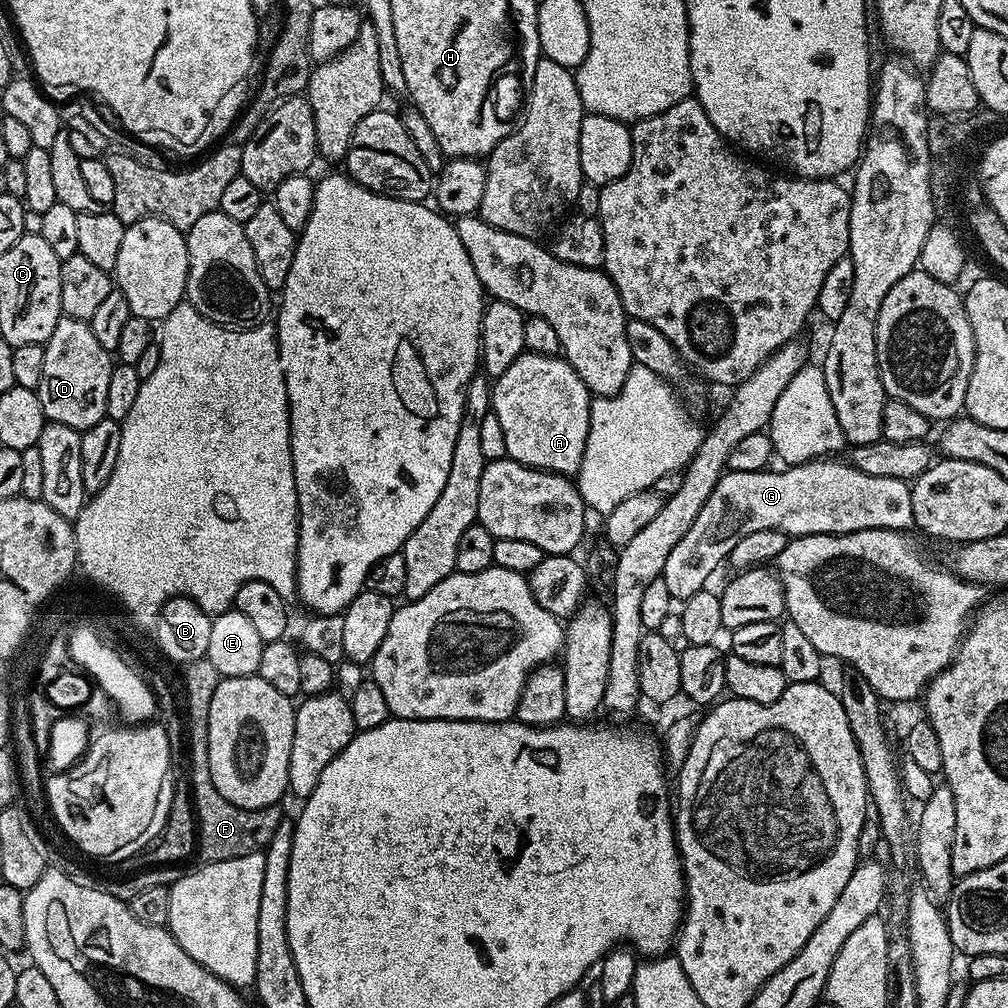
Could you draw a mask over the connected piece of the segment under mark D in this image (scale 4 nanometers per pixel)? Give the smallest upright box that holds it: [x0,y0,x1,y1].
[38,316,114,430]

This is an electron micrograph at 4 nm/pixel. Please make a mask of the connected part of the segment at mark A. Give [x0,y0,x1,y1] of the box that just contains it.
[490,350,594,477]

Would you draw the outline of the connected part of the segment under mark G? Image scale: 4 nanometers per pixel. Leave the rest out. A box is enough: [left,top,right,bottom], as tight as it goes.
[663,458,915,602]

